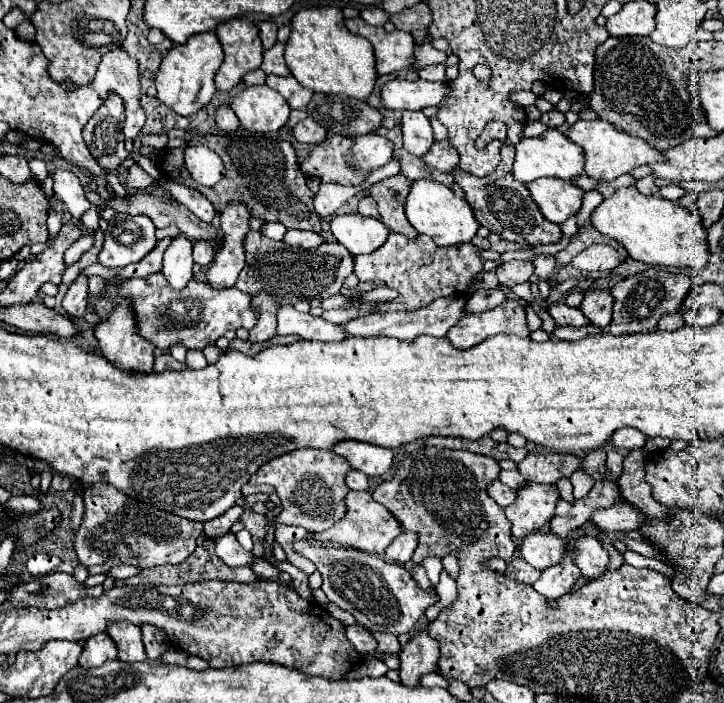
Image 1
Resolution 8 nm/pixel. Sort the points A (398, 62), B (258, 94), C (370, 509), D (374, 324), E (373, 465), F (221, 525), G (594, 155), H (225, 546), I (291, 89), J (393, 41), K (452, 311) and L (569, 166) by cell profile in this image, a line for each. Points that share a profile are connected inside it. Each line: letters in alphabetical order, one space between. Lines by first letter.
A J
B
C
D K
E
F
G
H
I
L

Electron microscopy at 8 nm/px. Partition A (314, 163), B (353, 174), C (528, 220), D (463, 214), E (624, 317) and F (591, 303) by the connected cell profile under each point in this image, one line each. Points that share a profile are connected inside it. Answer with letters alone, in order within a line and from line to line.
A B
C
D
E
F

